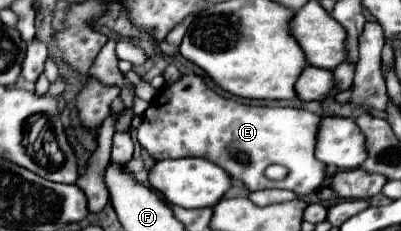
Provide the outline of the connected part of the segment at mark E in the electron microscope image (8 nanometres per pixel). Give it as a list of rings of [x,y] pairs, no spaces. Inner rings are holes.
[[[182,75],[174,85],[162,87],[158,97],[150,101],[142,125],[138,127],[138,141],[154,161],[204,157],[224,167],[250,191],[278,187],[306,195],[320,189],[326,169],[324,163],[314,157],[318,121],[318,115],[304,109],[242,105],[224,99],[208,89],[202,77]],[[272,163],[288,167],[290,173],[284,181],[268,181],[264,177],[264,169]]]

